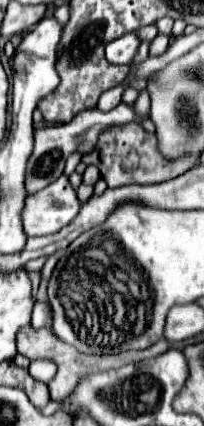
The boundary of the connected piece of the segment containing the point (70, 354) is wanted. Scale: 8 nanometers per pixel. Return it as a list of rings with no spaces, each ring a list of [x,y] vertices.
[[[28,326],[28,328],[24,328],[24,332],[20,332],[20,336],[16,336],[16,346],[18,346],[18,354],[22,354],[30,360],[42,358],[42,360],[52,360],[52,362],[58,364],[58,374],[48,382],[48,390],[50,390],[50,400],[64,400],[84,374],[102,372],[102,370],[108,370],[108,368],[120,368],[122,364],[144,360],[144,358],[154,358],[154,356],[166,352],[170,344],[168,344],[168,340],[162,338],[146,350],[132,350],[132,352],[120,352],[120,354],[108,354],[108,356],[88,356],[88,354],[72,348],[70,344],[64,344],[52,330],[48,330],[48,328],[36,330],[36,328]]]

